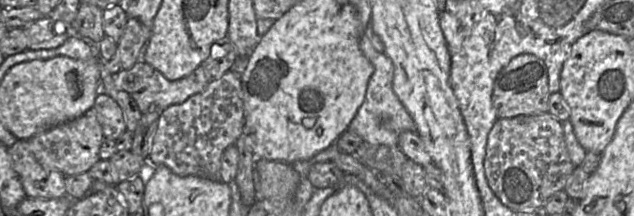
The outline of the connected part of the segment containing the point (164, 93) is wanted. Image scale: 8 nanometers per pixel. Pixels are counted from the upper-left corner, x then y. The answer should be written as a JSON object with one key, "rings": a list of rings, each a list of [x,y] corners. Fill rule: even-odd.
{"rings":[[[138,61],[131,69],[120,70],[113,75],[115,86],[127,92],[135,100],[142,114],[146,113],[151,107],[165,110],[172,105],[181,104],[191,96],[203,92],[210,82],[202,65],[190,75],[176,81],[166,79],[145,61]]]}

